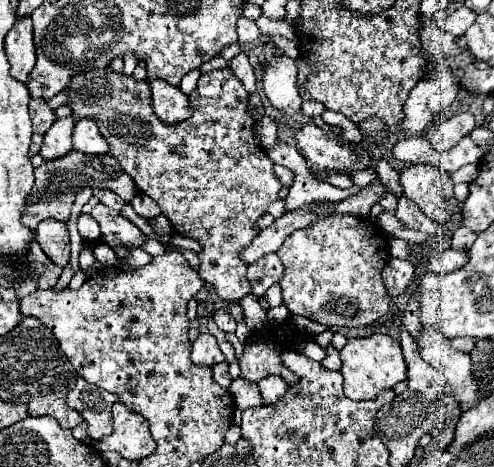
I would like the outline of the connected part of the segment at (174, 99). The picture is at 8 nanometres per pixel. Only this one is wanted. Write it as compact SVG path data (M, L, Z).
M152 79L148 81L152 89L152 105L154 113L166 121L166 123L176 123L184 121L190 117L190 107L188 107L188 97L178 91L178 87L162 81L162 79Z

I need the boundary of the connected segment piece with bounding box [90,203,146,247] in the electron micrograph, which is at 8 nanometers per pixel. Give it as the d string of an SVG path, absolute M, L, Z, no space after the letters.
M98 203L90 211L90 215L98 221L102 229L102 241L108 243L110 247L136 247L146 241L146 235L126 217L122 217L120 211L112 211L110 207Z

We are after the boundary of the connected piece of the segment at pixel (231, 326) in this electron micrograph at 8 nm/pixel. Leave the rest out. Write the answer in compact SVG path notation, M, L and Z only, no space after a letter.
M220 307L220 309L214 311L214 321L216 321L216 325L218 325L222 331L226 331L226 333L234 333L234 331L236 331L236 321L234 321L234 317L228 313L226 307Z

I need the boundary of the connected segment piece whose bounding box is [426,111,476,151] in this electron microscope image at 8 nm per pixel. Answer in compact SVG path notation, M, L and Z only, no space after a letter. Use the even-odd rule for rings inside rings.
M458 113L458 115L452 115L450 119L446 121L440 121L436 123L428 133L426 137L430 139L432 147L436 151L440 149L450 149L458 143L458 139L462 135L468 135L472 129L476 127L476 121L474 121L474 115L472 113Z

